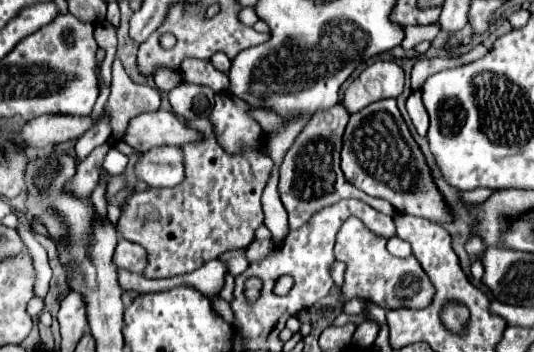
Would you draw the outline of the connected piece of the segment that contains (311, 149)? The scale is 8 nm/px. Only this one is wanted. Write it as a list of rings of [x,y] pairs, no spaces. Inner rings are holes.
[[[334,105],[332,109],[314,113],[310,123],[304,127],[304,131],[298,135],[298,139],[286,153],[284,163],[280,165],[278,189],[280,189],[280,199],[290,217],[290,229],[298,229],[298,227],[306,225],[308,219],[316,211],[324,209],[326,205],[332,205],[340,199],[350,199],[350,197],[368,203],[370,207],[374,207],[380,213],[386,213],[386,215],[396,213],[388,201],[370,197],[370,195],[354,189],[352,183],[346,183],[346,179],[340,171],[338,159],[340,159],[340,149],[342,149],[342,133],[348,123],[348,117],[350,115],[346,115],[346,111],[342,111],[342,105]]]

